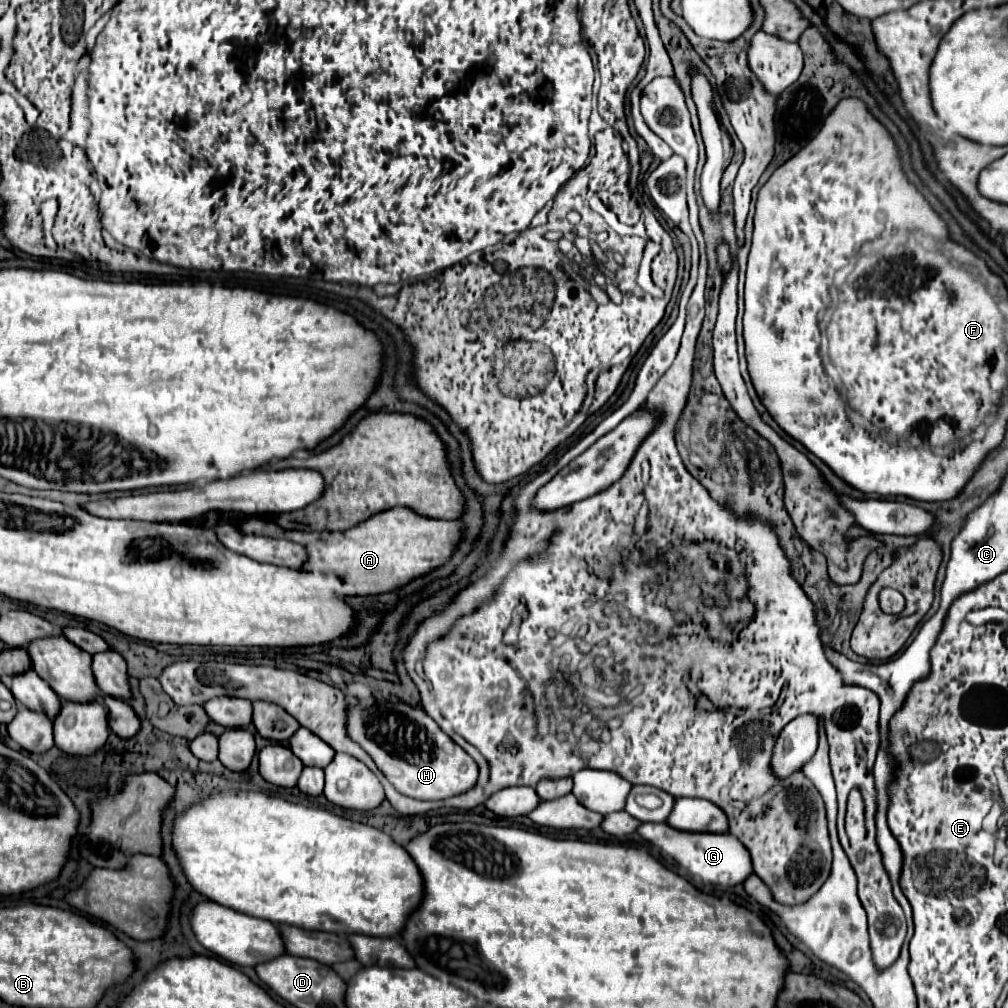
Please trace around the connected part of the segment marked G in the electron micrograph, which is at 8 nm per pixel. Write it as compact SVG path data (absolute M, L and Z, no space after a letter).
M643 823L637 833L671 855L687 871L713 885L739 885L753 873L749 851L737 837L731 837L731 833L687 833L671 829L671 825L667 823Z

